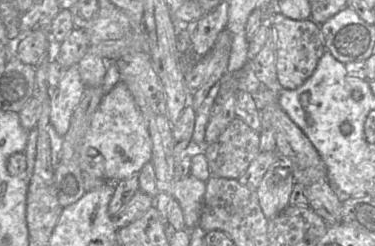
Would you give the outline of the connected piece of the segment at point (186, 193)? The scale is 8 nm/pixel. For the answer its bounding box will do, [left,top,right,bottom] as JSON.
[173,174,206,229]

